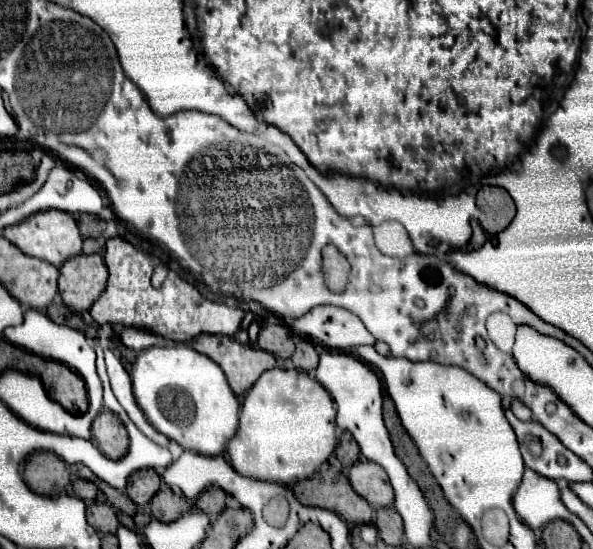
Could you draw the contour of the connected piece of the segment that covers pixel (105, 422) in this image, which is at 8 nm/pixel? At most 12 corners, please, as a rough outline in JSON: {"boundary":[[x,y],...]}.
{"boundary":[[112,411],[92,423],[92,437],[108,459],[128,451],[128,433]]}

